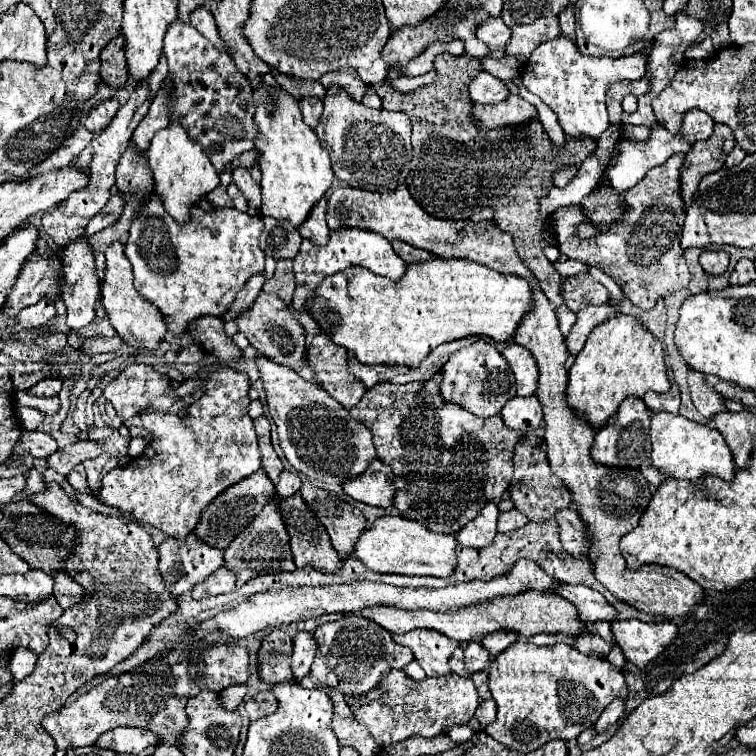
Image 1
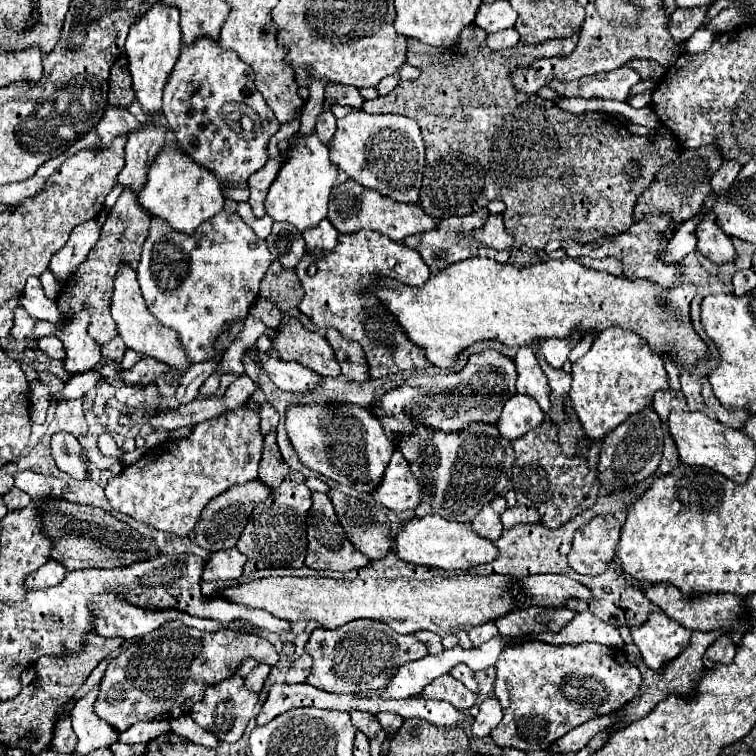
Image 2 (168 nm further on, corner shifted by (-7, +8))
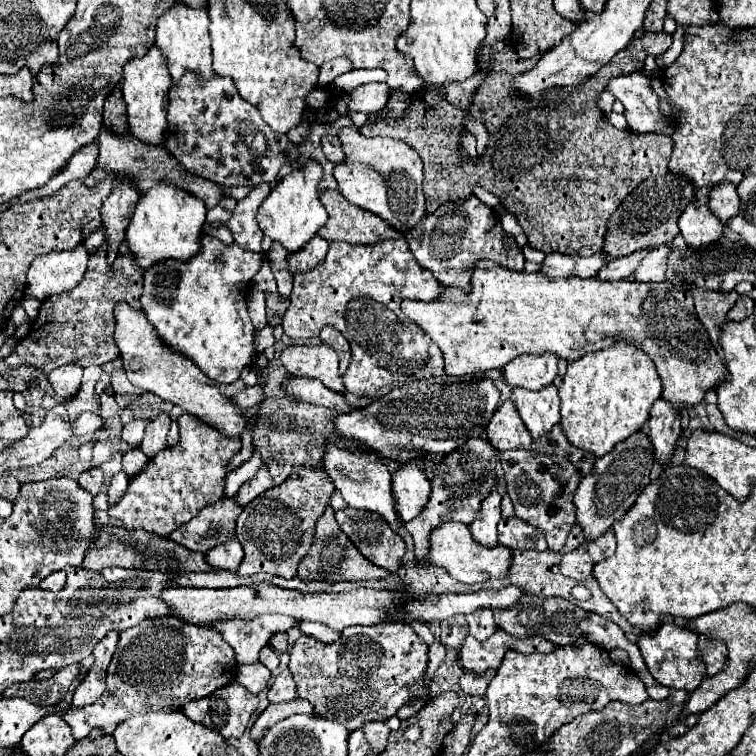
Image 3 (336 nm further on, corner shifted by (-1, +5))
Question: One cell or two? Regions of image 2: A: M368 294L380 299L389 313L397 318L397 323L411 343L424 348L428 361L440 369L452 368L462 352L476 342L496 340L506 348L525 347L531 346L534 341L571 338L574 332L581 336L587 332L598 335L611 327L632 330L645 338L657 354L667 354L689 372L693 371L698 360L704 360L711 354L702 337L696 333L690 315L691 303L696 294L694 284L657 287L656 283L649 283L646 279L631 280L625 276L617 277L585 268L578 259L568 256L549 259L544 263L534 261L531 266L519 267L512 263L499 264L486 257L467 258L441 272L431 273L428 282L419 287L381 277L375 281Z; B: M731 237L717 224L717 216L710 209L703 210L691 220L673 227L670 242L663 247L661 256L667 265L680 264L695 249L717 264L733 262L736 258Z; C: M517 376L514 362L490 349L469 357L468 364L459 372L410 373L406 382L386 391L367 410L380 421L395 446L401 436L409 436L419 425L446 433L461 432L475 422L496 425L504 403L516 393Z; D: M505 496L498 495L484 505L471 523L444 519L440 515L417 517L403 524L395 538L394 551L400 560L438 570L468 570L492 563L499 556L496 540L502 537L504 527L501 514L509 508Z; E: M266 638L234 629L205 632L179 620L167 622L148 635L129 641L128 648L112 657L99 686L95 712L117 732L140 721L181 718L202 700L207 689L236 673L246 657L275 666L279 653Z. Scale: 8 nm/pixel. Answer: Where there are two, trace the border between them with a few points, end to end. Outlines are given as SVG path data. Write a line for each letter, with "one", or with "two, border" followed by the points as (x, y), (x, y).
A: one
B: two, border (702, 212), (697, 220), (694, 231), (696, 248)
C: one
D: two, border (471, 523), (470, 526), (476, 532), (494, 543)
E: one

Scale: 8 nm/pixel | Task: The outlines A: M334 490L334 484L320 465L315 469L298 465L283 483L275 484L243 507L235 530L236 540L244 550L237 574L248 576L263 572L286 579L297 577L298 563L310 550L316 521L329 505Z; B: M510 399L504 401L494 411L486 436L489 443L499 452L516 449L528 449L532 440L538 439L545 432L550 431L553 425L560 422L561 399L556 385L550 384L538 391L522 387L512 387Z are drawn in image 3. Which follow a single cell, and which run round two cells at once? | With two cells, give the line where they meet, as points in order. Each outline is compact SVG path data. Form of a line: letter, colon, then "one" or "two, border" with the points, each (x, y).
A: one
B: two, border (510, 398), (521, 421), (533, 439)

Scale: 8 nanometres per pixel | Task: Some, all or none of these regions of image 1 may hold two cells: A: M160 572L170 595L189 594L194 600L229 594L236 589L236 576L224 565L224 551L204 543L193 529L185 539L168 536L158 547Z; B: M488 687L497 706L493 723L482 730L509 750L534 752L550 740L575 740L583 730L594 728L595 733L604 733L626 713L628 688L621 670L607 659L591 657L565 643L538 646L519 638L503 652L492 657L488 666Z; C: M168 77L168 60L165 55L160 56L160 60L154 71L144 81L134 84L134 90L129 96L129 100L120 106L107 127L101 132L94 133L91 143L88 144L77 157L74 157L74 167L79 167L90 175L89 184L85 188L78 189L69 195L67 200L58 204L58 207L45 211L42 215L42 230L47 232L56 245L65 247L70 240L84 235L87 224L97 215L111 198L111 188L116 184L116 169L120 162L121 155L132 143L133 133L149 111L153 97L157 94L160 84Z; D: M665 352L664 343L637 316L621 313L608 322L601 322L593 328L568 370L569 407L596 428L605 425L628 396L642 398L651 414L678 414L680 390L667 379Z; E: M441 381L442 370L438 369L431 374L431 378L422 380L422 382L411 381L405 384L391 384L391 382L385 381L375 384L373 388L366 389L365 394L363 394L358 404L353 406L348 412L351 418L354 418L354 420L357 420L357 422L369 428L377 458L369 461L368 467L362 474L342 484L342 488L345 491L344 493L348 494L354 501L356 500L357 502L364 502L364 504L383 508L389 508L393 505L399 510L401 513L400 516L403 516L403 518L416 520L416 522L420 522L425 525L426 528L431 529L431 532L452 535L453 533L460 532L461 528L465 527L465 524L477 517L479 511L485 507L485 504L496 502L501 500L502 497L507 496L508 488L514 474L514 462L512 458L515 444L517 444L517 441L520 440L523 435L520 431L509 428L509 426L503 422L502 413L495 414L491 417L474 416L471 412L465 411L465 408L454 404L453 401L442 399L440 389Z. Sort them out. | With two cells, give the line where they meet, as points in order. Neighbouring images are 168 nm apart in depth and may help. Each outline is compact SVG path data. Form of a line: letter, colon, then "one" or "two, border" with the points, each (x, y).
A: two, border (223, 565), (198, 582), (189, 593)
B: two, border (625, 699), (616, 696), (598, 716), (593, 727)
C: one
D: two, border (672, 385), (664, 392), (649, 390), (642, 398)
E: two, border (377, 458), (390, 467), (393, 475), (394, 494), (392, 504)

